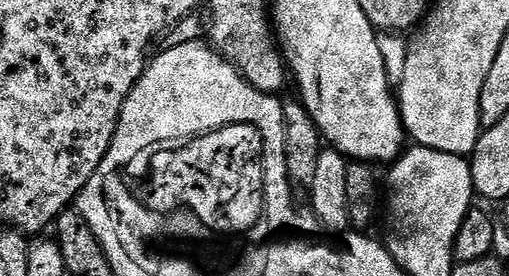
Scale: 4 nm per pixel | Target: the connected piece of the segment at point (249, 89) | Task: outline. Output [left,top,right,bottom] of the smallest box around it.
[96,40,290,206]

